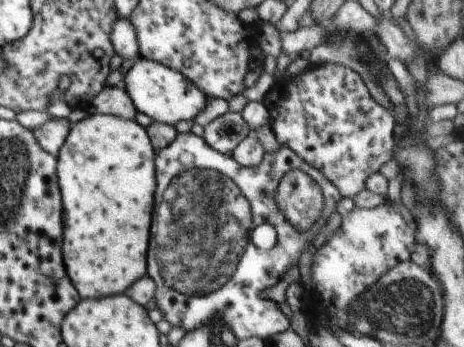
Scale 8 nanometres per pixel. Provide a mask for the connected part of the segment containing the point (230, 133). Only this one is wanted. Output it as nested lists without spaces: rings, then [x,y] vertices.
[[[228,112],[204,128],[203,140],[224,155],[231,155],[250,130],[240,113]]]

